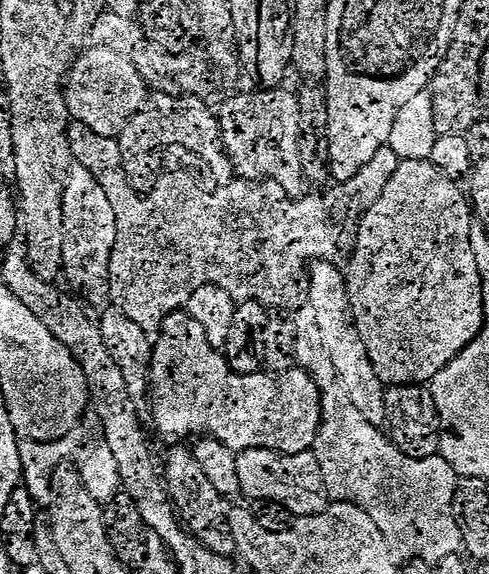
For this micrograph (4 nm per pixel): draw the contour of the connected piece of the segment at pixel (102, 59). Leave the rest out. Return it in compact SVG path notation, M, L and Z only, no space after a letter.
M107 49L86 51L77 59L64 82L64 93L69 117L73 123L87 125L87 129L95 129L95 133L112 139L118 138L129 120L139 114L147 103L147 88L133 61L120 56L119 53L109 52Z

